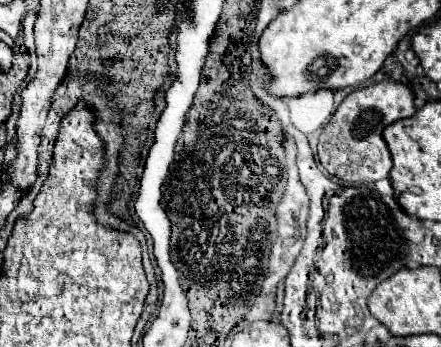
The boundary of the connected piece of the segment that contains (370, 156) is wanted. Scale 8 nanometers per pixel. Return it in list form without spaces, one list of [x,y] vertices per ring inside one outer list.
[[[383,80],[379,84],[365,86],[361,90],[353,90],[335,110],[329,124],[323,128],[317,144],[317,156],[319,162],[325,166],[325,170],[343,180],[353,184],[369,184],[377,182],[381,178],[389,176],[389,170],[393,166],[391,154],[387,150],[387,144],[381,138],[381,130],[395,120],[409,118],[409,114],[415,112],[413,104],[413,92],[393,80]]]

